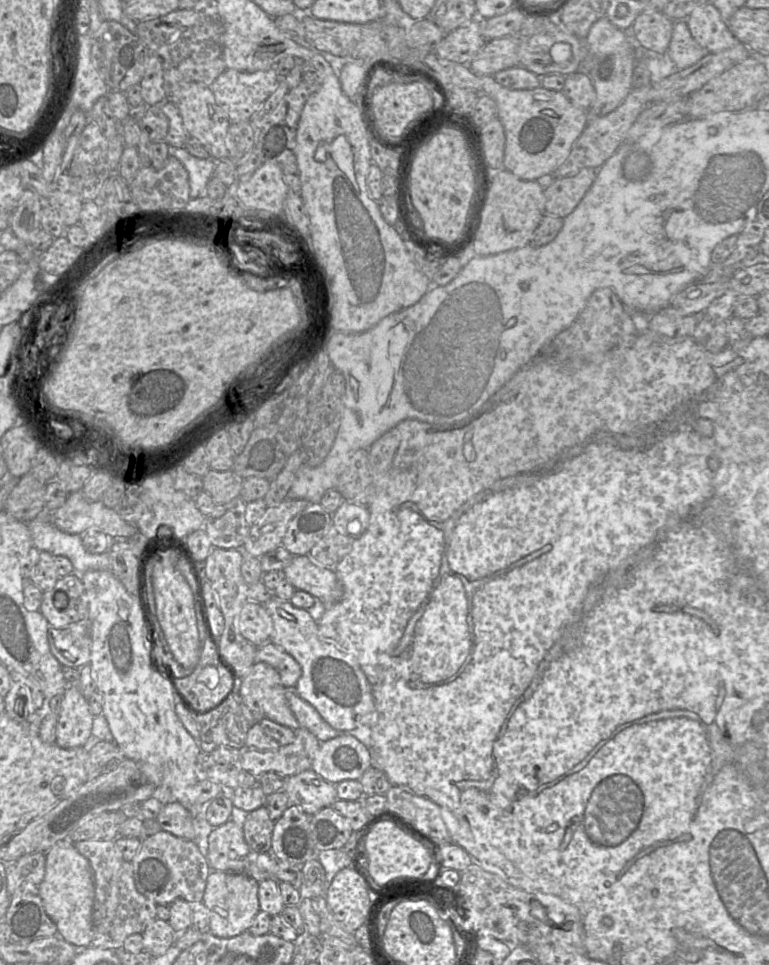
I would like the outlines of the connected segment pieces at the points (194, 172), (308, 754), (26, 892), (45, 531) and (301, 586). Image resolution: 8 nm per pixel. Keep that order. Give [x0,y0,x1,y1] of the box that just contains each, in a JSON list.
[[171,147,216,199],[230,726,320,777],[4,879,58,943],[27,513,110,574],[282,556,343,607]]

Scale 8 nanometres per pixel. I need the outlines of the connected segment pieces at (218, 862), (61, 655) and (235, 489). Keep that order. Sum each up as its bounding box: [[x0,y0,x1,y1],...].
[[207,820,277,882],[49,618,92,668],[202,469,244,504]]

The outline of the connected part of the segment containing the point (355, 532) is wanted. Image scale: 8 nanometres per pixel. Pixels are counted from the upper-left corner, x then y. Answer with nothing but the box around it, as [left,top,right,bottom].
[332,500,369,540]

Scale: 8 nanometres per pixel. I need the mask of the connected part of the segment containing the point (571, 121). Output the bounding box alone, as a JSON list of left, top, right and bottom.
[480,76,588,181]

